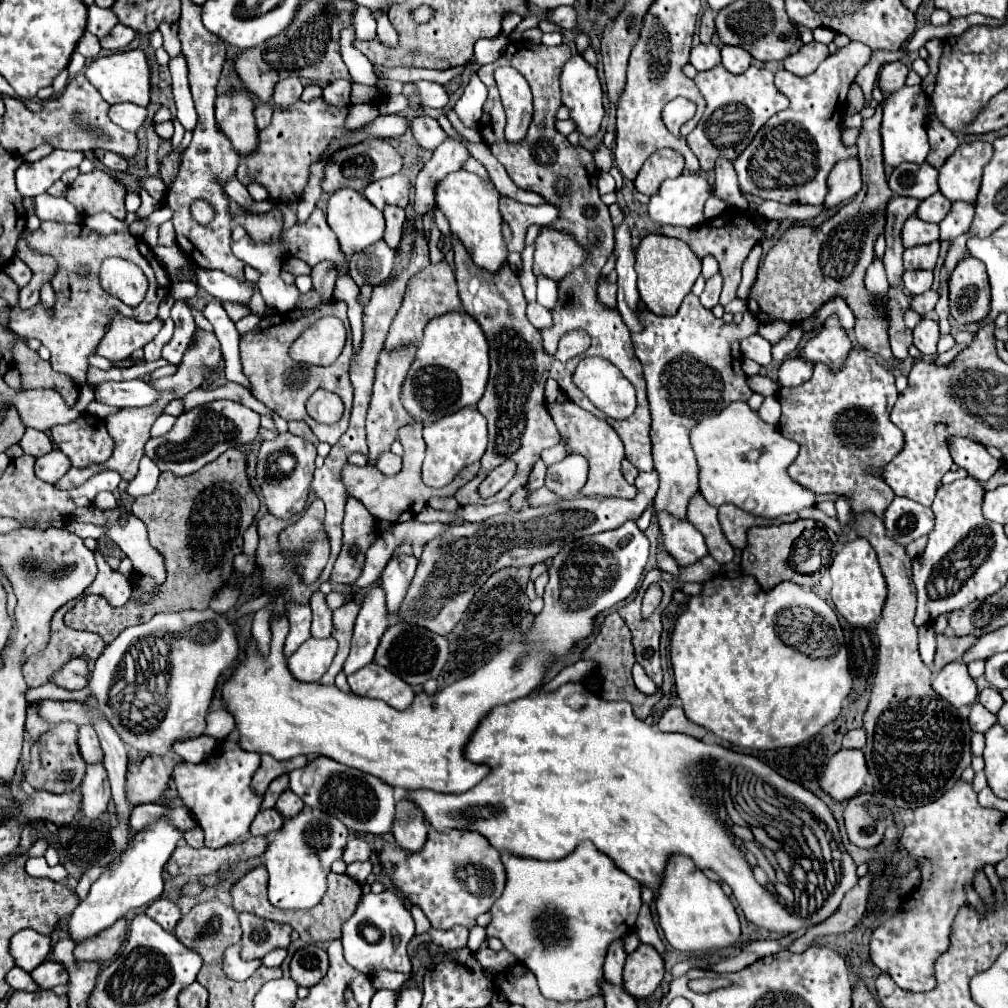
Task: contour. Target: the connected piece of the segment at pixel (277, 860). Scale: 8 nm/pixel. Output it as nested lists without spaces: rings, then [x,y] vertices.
[[[304,807],[296,817],[288,819],[280,831],[270,839],[264,853],[268,869],[268,897],[280,909],[312,909],[326,893],[326,875],[330,865],[342,857],[348,841],[348,829],[332,815]]]

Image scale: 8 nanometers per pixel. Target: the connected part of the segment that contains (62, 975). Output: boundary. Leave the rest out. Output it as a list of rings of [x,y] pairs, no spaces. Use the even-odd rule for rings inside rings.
[[[44,961],[44,965],[38,965],[30,975],[40,989],[54,989],[56,985],[68,983],[66,969],[60,963],[52,963],[52,961]]]

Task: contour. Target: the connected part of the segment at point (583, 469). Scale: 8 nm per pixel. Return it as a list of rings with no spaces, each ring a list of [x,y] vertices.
[[[570,453],[564,461],[554,463],[546,471],[546,487],[562,499],[574,499],[586,483],[588,463],[582,455]]]

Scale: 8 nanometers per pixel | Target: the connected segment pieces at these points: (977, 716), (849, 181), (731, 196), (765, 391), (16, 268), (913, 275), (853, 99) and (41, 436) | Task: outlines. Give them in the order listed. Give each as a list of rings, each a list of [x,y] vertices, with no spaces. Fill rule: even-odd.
[[[978,701],[972,705],[972,711],[970,711],[970,727],[972,731],[978,731],[978,733],[986,733],[994,723],[996,723],[996,715],[990,713],[984,705],[980,705]]]
[[[858,157],[842,159],[836,163],[828,177],[828,195],[824,205],[834,207],[842,201],[852,199],[862,189],[862,177],[860,177],[860,161]]]
[[[718,159],[714,173],[716,173],[716,179],[714,179],[714,185],[712,185],[712,197],[730,201],[738,209],[748,209],[748,201],[738,189],[734,165],[728,163],[726,159]]]
[[[768,375],[748,377],[748,387],[750,387],[754,393],[760,393],[760,395],[764,395],[764,397],[776,395],[776,391],[780,389],[780,385],[778,385],[776,381],[772,381]]]
[[[14,257],[14,259],[4,267],[4,273],[6,273],[12,281],[16,281],[18,287],[28,285],[28,281],[32,279],[32,271],[30,271],[30,267],[28,267],[22,259],[18,259],[18,257]]]
[[[906,271],[902,281],[908,293],[920,295],[932,287],[932,271]]]
[[[852,83],[850,91],[848,91],[848,105],[856,111],[860,111],[864,107],[864,91],[858,83]]]
[[[26,429],[24,437],[20,439],[20,445],[22,445],[24,453],[34,455],[34,457],[46,455],[46,453],[50,453],[50,451],[54,449],[54,443],[52,443],[52,439],[48,437],[48,433],[36,431],[36,429]]]

